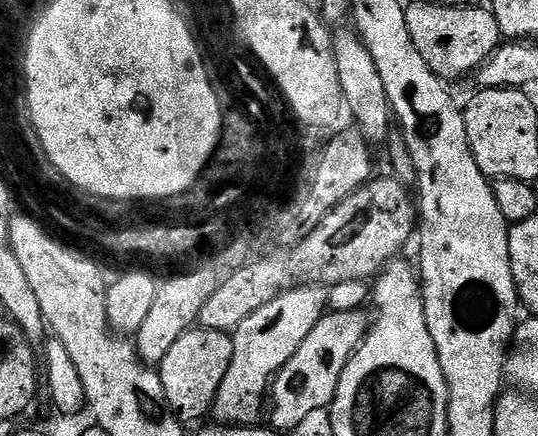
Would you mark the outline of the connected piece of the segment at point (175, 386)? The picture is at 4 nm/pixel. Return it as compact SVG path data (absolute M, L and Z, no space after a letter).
M195 326L166 353L166 357L158 364L162 389L166 393L169 409L177 419L200 419L207 416L218 393L218 385L222 385L222 377L226 377L226 369L230 369L230 357L234 353L232 336L227 331L215 331L202 326Z

